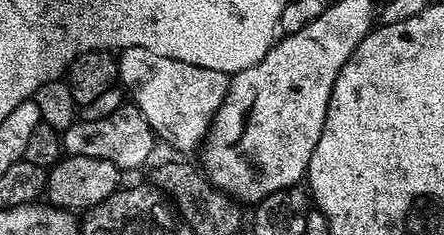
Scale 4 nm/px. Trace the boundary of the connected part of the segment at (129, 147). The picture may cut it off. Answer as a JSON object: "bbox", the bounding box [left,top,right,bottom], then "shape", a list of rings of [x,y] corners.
{"bbox":[61,102,157,170],"shape":[[[125,102],[113,114],[96,120],[80,119],[62,129],[61,139],[63,151],[68,156],[84,156],[85,158],[101,158],[105,162],[113,162],[121,170],[139,168],[151,156],[157,145],[155,131],[149,126],[145,114],[134,104]]]}

